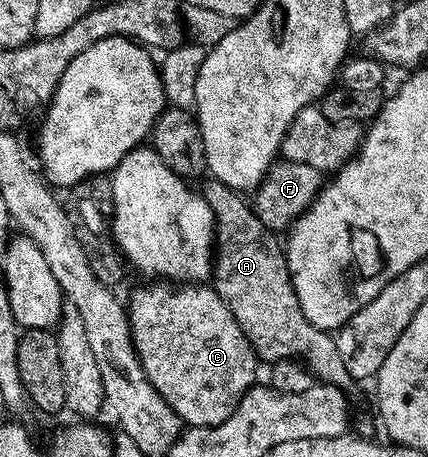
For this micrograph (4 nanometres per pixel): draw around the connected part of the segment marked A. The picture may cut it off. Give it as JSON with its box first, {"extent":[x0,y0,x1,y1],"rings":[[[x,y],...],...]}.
{"extent":[200,177,356,392],"rings":[[[213,177],[206,181],[200,193],[214,214],[216,236],[212,286],[224,305],[232,309],[236,325],[244,329],[244,337],[248,337],[259,360],[269,365],[281,359],[294,359],[304,364],[317,382],[349,392],[356,381],[340,358],[335,336],[324,329],[316,329],[316,325],[304,317],[304,309],[300,309],[300,297],[296,297],[292,285],[283,240],[263,225],[253,206],[247,200],[245,203],[239,192]]]}

